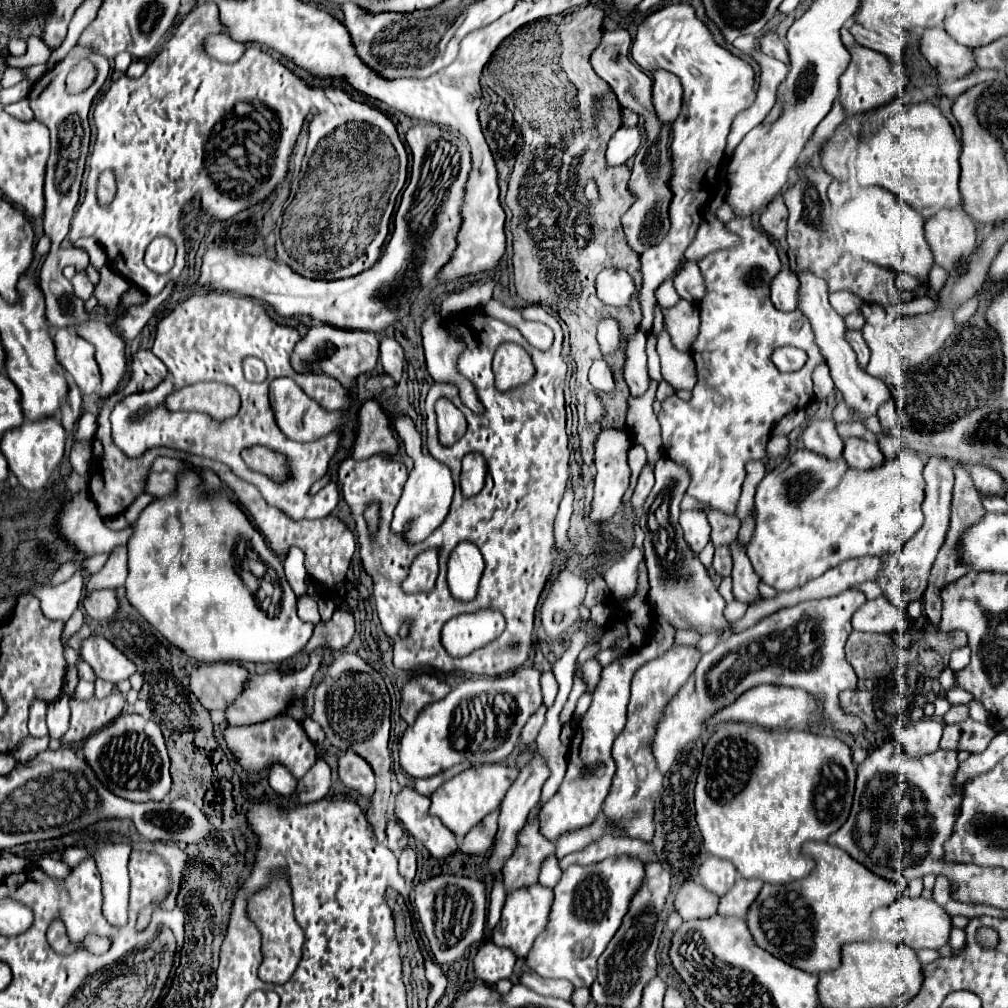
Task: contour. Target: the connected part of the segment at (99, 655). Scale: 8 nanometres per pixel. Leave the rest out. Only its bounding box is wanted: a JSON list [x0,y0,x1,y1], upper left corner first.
[81,636,135,684]

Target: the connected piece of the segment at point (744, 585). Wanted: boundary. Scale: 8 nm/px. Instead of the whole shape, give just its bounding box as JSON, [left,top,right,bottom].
[729,540,761,602]

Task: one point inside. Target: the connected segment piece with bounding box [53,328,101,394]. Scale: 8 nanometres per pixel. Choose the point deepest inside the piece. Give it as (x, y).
(75, 353)

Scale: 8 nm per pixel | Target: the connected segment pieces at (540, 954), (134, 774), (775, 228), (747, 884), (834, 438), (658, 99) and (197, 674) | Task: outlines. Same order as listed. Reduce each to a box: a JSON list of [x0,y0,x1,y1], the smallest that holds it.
[[527,854,645,988],[83,712,169,802],[761,192,787,240],[719,878,763,920],[803,420,843,458],[653,70,683,126],[191,662,249,710]]

